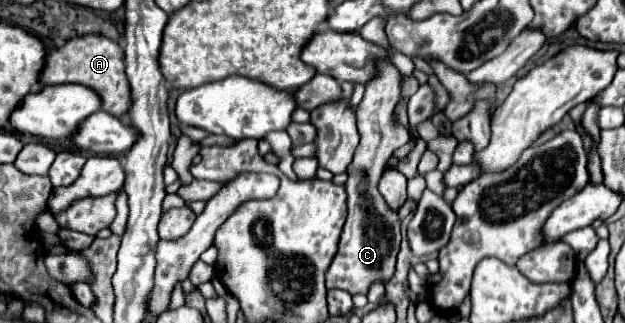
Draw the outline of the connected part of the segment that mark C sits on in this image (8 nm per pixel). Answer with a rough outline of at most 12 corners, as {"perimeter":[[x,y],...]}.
{"perimeter":[[380,63],[356,109],[348,217],[328,289],[366,295],[394,275],[398,213],[378,181],[410,141],[392,111],[402,75]]}

